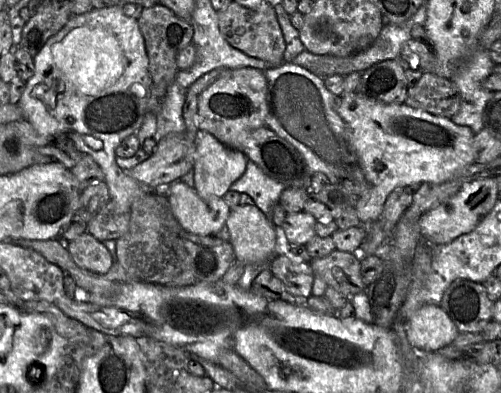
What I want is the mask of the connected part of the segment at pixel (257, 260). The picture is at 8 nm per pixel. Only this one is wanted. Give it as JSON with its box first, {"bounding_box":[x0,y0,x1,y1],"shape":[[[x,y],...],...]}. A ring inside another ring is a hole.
{"bounding_box":[225,205,276,265],"shape":[[[238,205],[231,208],[225,224],[230,234],[230,243],[233,247],[236,261],[245,265],[267,264],[274,254],[276,245],[275,226],[265,214],[255,205]]]}

